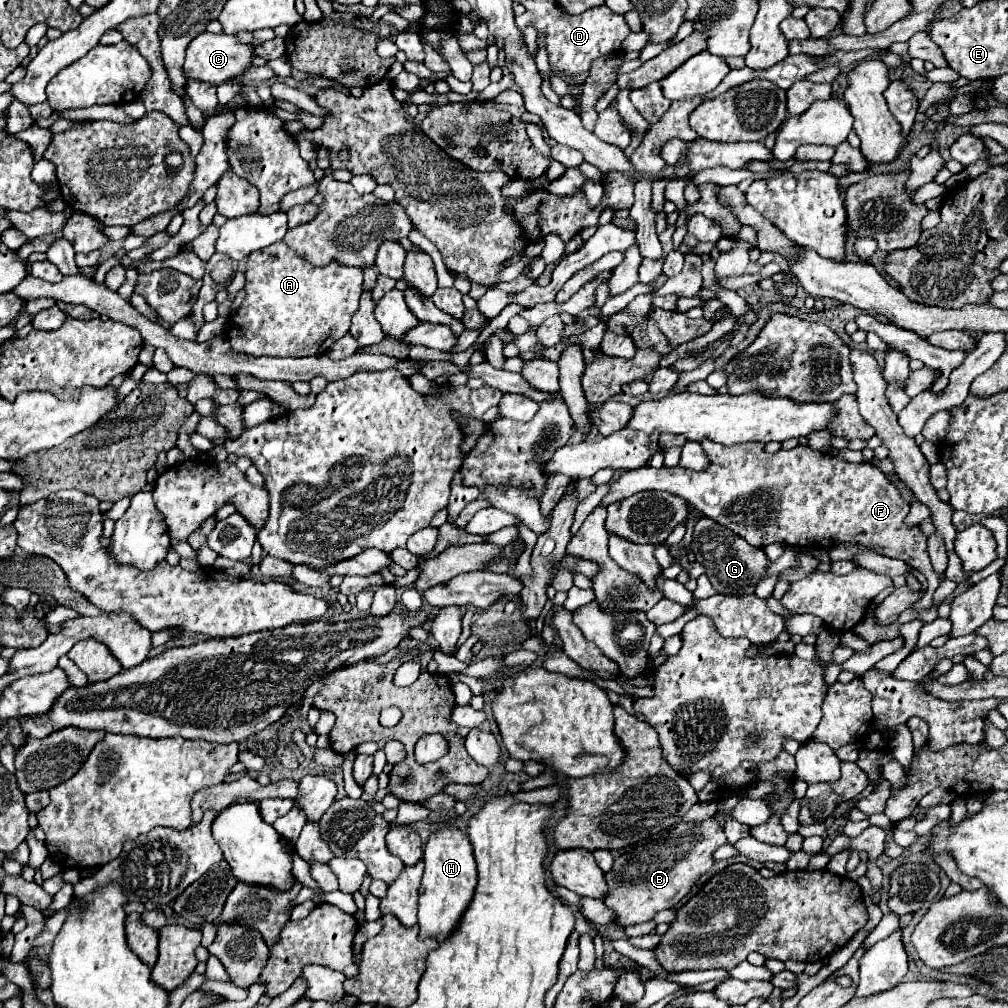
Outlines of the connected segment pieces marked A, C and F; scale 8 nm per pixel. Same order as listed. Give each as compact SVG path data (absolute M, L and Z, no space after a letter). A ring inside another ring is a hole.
M283 240L251 252L245 268L247 296L225 328L234 352L254 357L321 356L349 332L351 316L359 308L359 296L363 292L361 268L345 266L337 260L315 266L303 260Z
M203 32L203 36L197 36L189 48L187 48L187 56L185 56L185 76L195 78L195 80L203 80L209 84L223 84L229 82L237 76L241 76L245 70L251 68L251 60L255 58L255 50L251 44L243 44L239 42L235 36L229 34L211 34L211 32Z
M703 440L701 444L711 460L711 468L707 472L687 472L687 468L679 466L659 470L643 466L621 474L603 496L601 506L611 506L643 490L667 490L683 496L689 506L759 548L773 542L799 548L833 548L841 542L853 542L869 546L883 556L907 562L907 566L925 574L929 589L919 602L904 610L894 624L881 626L873 616L866 615L853 630L869 644L898 637L903 624L916 619L919 610L931 607L933 594L939 586L939 576L935 574L927 554L927 536L919 530L919 526L905 524L909 502L881 470L871 464L851 464L839 456L811 450L809 446L767 454L765 444L759 442L723 446L713 440ZM731 510L741 510L743 520L737 522Z

